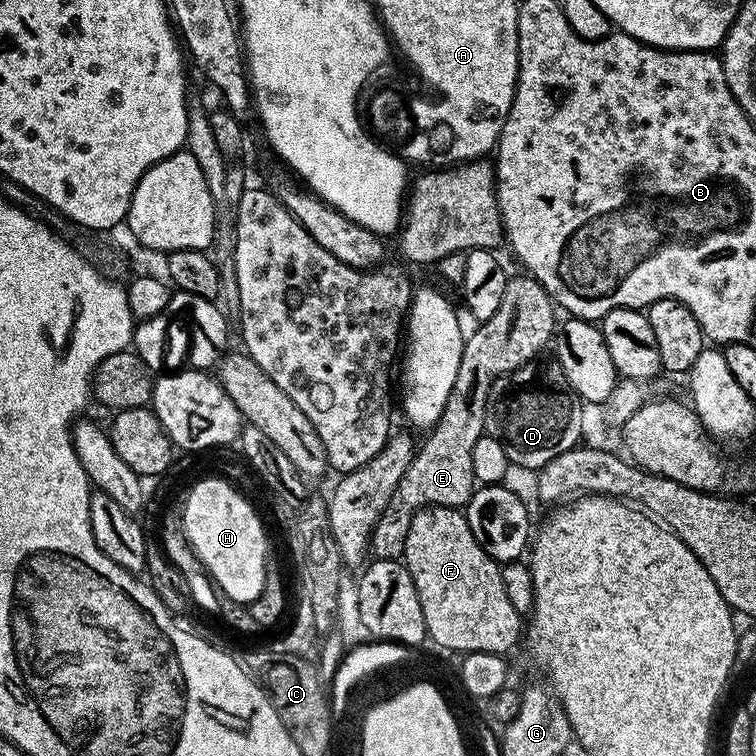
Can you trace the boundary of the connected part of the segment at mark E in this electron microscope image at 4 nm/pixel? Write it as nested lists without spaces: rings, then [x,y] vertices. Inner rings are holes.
[[[527,274],[513,275],[509,279],[506,291],[502,293],[502,306],[498,306],[489,320],[483,321],[476,333],[469,335],[464,341],[462,362],[458,366],[458,378],[454,378],[454,386],[450,390],[450,398],[446,398],[446,406],[438,418],[438,422],[427,433],[424,445],[414,452],[414,462],[402,474],[402,482],[398,482],[398,490],[390,498],[386,510],[381,514],[379,522],[372,531],[370,552],[378,560],[400,560],[404,555],[406,534],[410,534],[410,522],[420,513],[422,508],[458,508],[463,509],[468,500],[476,492],[478,481],[474,474],[474,446],[478,438],[486,433],[486,398],[490,394],[490,386],[499,376],[507,376],[515,368],[537,359],[544,347],[549,347],[558,328],[556,320],[557,305],[548,291]]]

